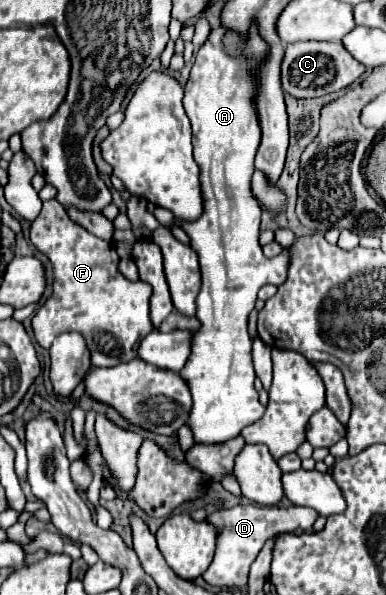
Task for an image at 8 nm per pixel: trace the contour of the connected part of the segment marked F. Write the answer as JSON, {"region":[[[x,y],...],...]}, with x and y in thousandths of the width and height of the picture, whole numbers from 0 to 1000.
{"region":[[[124,336],[114,339],[109,363],[93,366],[78,380],[78,407],[88,417],[114,427],[135,444],[135,497],[93,521],[83,534],[83,555],[88,568],[109,585],[130,585],[140,568],[166,558],[202,558],[218,565],[223,582],[233,588],[233,608],[238,615],[306,615],[316,608],[337,608],[352,602],[358,578],[378,561],[394,558],[389,545],[389,524],[383,524],[383,501],[389,501],[389,477],[358,471],[342,474],[306,454],[306,427],[295,410],[275,410],[269,403],[254,403],[249,397],[233,397],[202,373],[192,373],[171,353],[145,339]]]}

